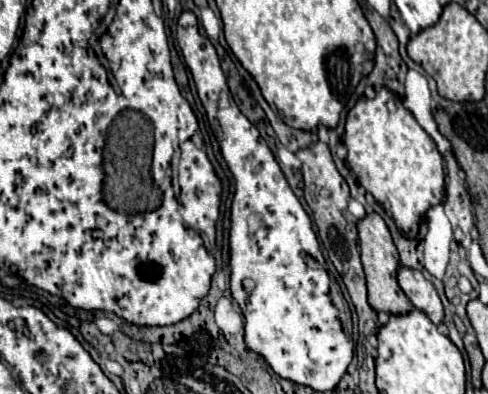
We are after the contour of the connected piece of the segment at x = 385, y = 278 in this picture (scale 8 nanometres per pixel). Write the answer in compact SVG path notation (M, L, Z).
M368 212L360 222L358 222L358 238L360 238L360 258L366 274L366 286L368 286L368 302L376 312L386 312L386 314L404 314L412 310L412 302L404 296L396 282L396 272L400 268L398 264L398 252L392 242L392 236L388 232L386 222L382 220L380 214Z

